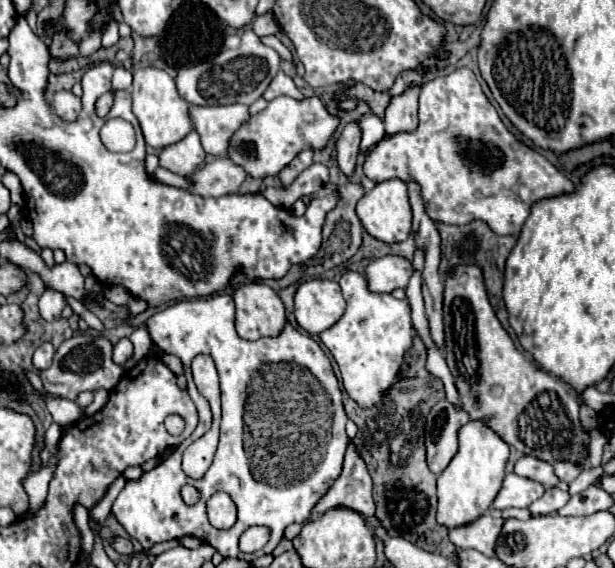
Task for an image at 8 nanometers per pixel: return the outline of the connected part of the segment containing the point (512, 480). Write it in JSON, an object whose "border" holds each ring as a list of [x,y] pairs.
{"border":[[[506,474],[504,484],[492,502],[492,508],[506,510],[506,508],[528,508],[534,500],[544,494],[544,486],[530,478],[522,478],[518,474]]]}

